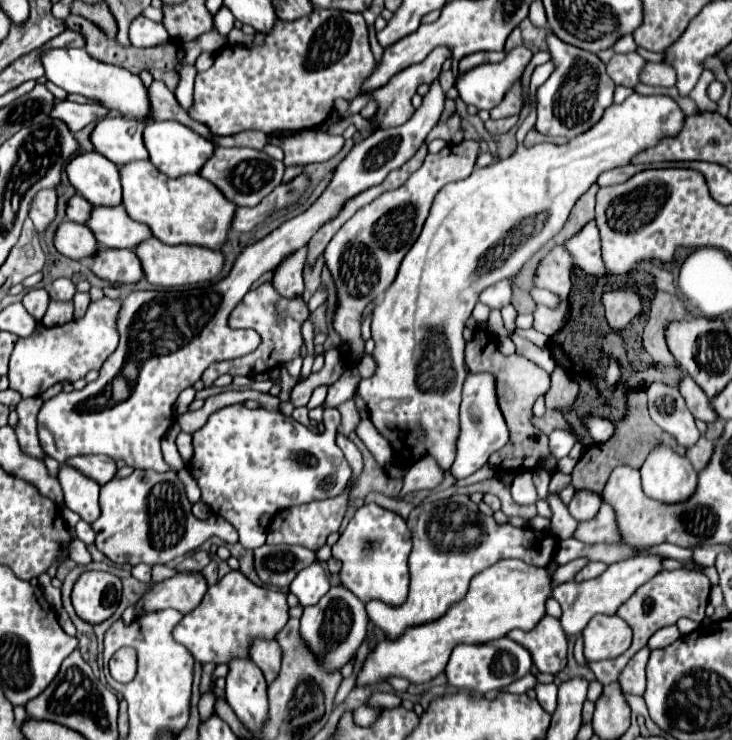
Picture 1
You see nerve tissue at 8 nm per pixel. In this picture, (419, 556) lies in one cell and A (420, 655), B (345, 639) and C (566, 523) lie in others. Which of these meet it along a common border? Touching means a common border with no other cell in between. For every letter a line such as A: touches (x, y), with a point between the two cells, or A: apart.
A: touches (466, 592)
B: touches (366, 611)
C: touches (553, 535)

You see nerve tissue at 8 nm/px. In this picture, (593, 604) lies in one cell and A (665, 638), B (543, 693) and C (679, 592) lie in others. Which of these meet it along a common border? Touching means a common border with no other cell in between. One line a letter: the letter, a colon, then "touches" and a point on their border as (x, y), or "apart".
A: apart
B: apart
C: touches (637, 588)

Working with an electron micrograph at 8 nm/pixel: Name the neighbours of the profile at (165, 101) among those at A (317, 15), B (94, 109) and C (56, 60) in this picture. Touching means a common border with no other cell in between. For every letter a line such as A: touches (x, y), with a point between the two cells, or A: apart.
A: touches (199, 122)
B: apart
C: touches (150, 103)

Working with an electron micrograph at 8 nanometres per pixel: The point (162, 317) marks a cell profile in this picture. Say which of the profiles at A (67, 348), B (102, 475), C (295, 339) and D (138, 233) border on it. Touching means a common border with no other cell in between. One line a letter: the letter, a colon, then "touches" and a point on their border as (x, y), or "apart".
A: touches (117, 332)
B: touches (91, 454)
C: touches (228, 360)
D: apart

